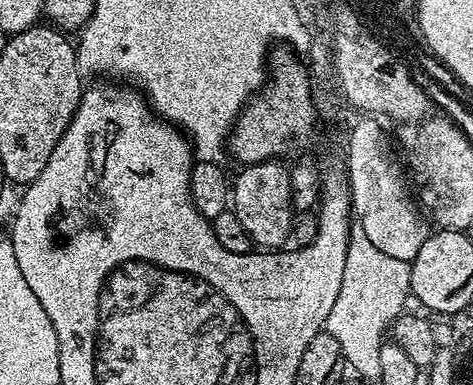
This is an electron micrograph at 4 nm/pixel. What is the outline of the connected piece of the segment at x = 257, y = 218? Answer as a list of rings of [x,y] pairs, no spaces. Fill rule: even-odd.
[[[281,159],[261,161],[259,164],[245,165],[242,173],[232,180],[232,211],[236,218],[240,218],[240,226],[248,230],[251,245],[262,250],[278,250],[289,241],[290,227],[294,224],[295,211],[292,202],[292,182],[290,181],[290,168],[282,165]]]

